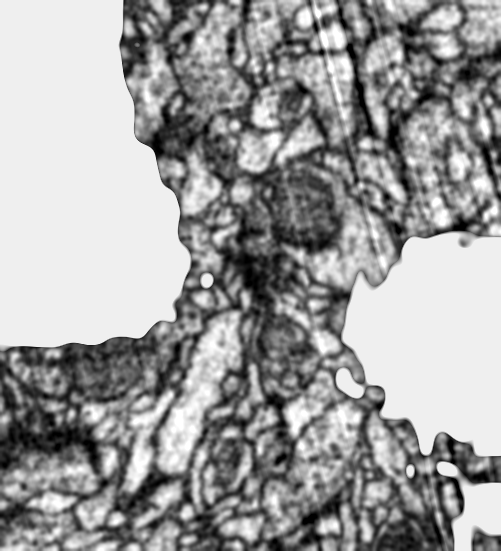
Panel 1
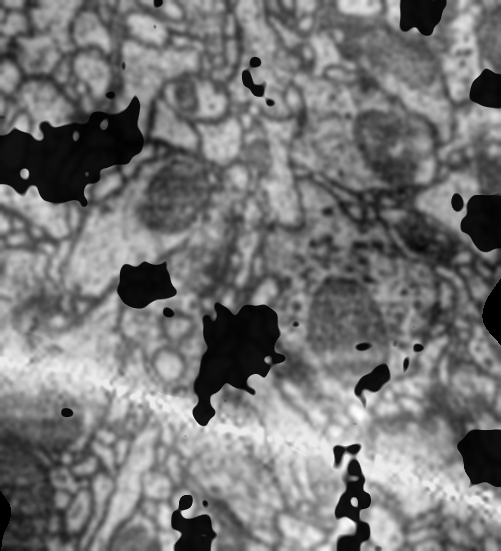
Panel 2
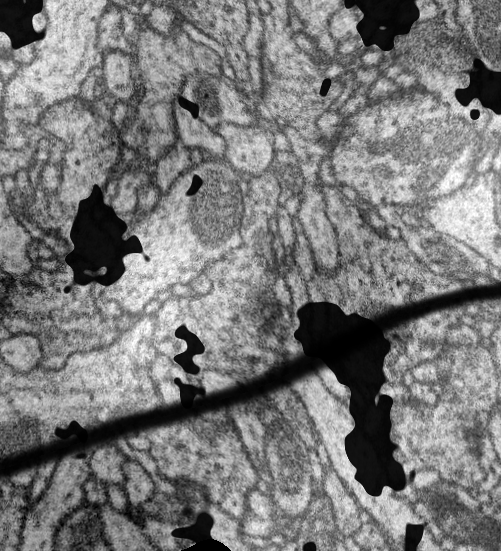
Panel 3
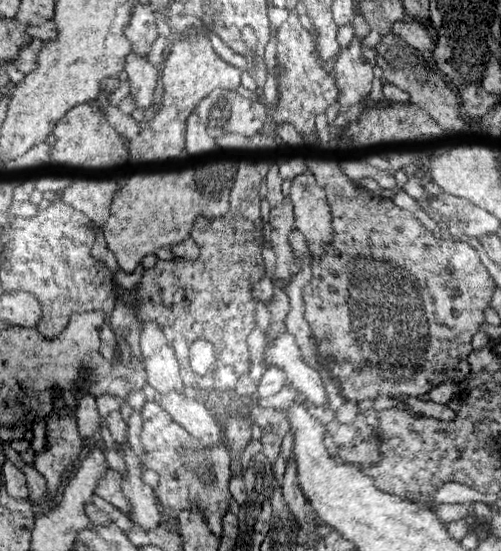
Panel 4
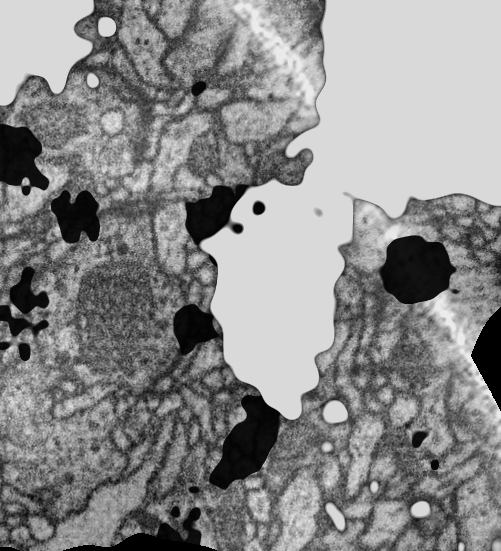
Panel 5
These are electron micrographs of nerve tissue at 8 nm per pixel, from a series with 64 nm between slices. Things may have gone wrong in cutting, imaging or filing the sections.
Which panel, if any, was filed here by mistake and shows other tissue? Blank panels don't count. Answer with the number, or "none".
none

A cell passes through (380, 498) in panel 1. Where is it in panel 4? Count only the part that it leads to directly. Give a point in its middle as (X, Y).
(110, 490)

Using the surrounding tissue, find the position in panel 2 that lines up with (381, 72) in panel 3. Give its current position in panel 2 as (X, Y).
(332, 56)

